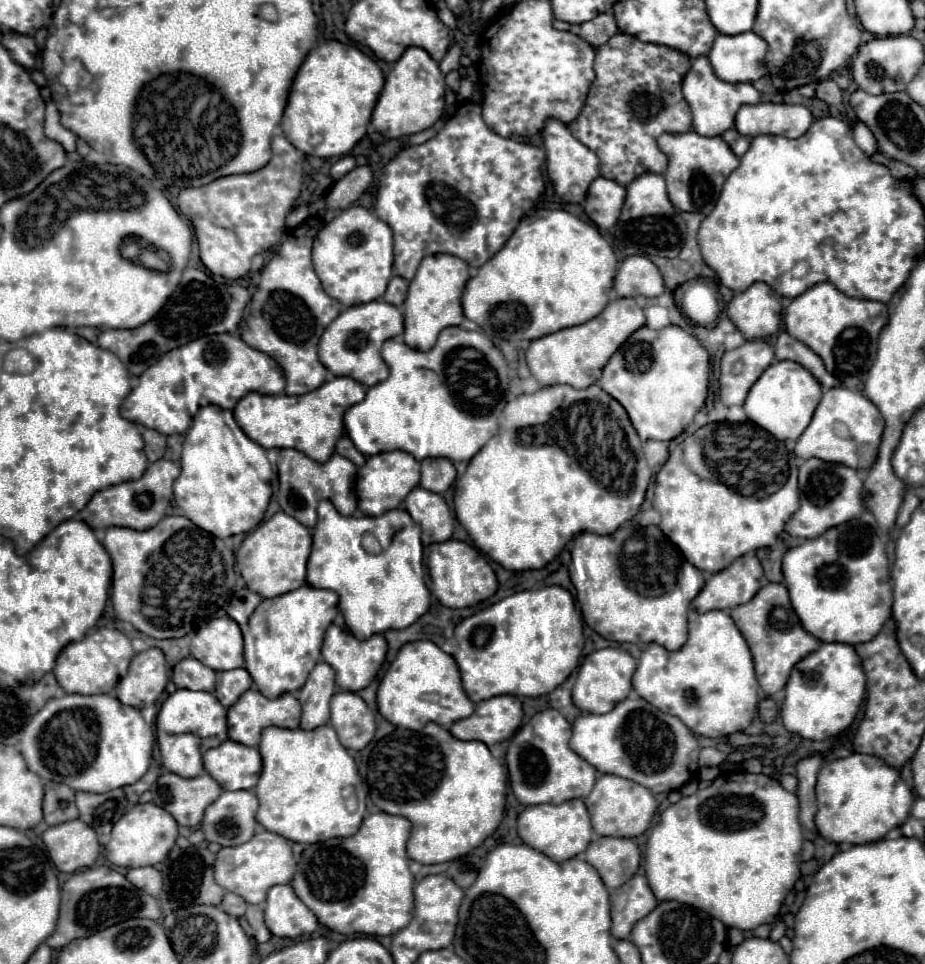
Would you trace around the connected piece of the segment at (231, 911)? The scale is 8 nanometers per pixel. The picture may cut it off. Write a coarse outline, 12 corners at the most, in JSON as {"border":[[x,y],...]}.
{"border":[[226,893],[220,907],[232,917],[242,917],[248,903]]}

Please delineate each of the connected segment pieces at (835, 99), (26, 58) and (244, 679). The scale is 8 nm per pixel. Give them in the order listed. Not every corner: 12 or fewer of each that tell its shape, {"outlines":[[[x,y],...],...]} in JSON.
{"outlines":[[[830,79],[818,83],[816,97],[828,105],[842,103],[842,91]],[[4,33],[2,45],[16,63],[34,67],[36,43],[30,35]],[[246,669],[220,671],[214,695],[230,707],[252,687]]]}

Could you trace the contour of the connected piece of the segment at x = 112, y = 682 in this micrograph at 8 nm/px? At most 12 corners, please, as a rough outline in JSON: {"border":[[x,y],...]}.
{"border":[[102,627],[68,643],[54,675],[66,693],[110,693],[134,649]]}

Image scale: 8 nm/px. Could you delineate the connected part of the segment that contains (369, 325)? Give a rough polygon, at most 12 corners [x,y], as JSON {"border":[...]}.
{"border":[[398,307],[344,309],[322,333],[318,357],[362,385],[388,379],[382,343],[404,333]]}

